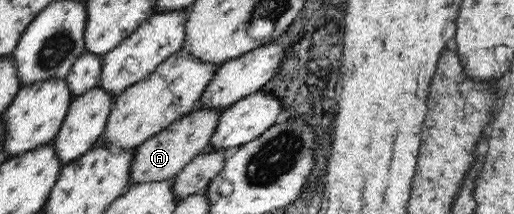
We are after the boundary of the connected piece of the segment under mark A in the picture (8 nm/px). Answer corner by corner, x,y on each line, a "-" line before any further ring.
196,107
174,120
168,127
148,138
137,147
132,163
132,183
172,179
199,153
210,148
210,141
218,123
222,109

